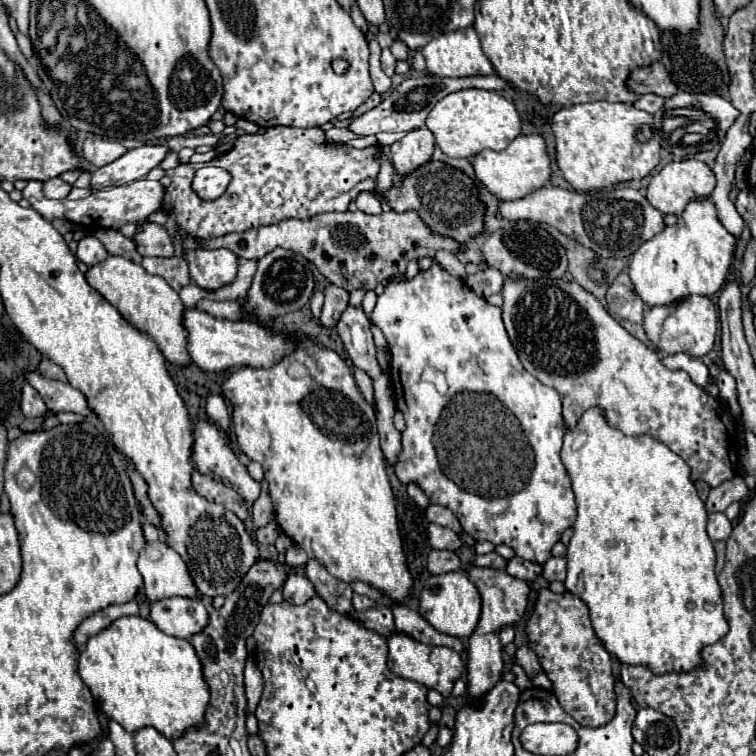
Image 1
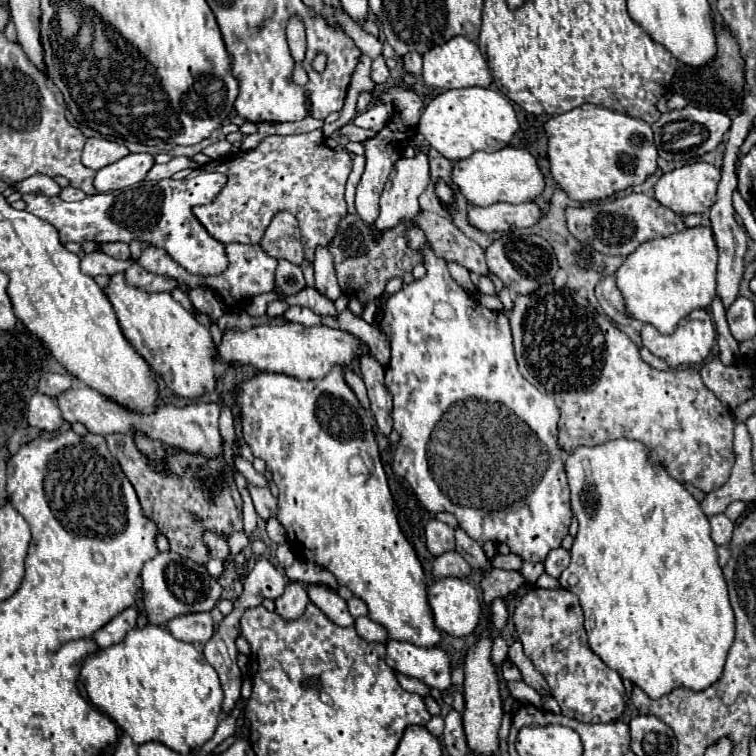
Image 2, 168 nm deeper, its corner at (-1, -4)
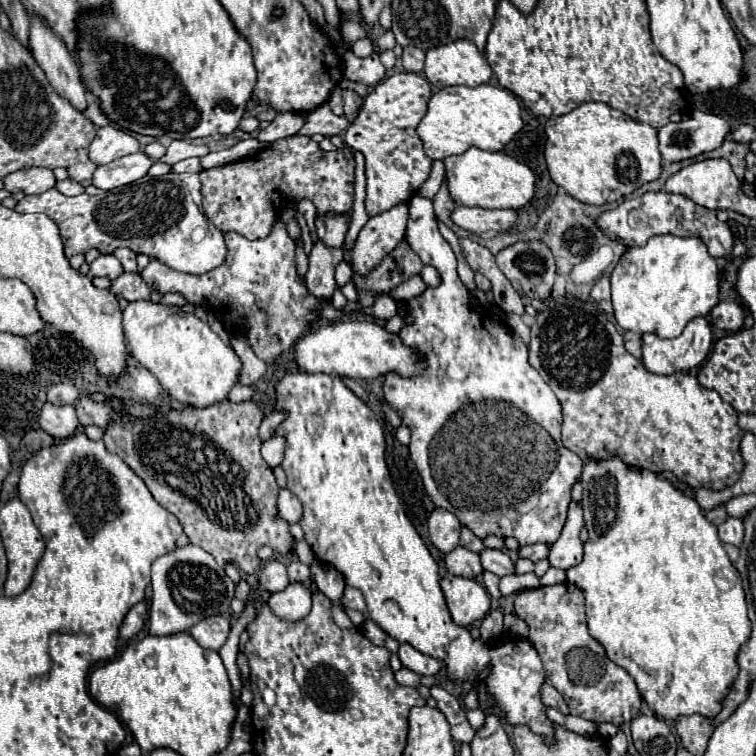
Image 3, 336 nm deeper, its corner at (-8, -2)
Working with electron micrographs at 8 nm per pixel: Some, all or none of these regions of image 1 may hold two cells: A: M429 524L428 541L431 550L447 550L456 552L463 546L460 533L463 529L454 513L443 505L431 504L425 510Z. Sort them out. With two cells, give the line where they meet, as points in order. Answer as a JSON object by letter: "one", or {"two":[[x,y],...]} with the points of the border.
{"A":{"two":[[429,522],[436,522],[442,526],[447,526],[458,535]]}}

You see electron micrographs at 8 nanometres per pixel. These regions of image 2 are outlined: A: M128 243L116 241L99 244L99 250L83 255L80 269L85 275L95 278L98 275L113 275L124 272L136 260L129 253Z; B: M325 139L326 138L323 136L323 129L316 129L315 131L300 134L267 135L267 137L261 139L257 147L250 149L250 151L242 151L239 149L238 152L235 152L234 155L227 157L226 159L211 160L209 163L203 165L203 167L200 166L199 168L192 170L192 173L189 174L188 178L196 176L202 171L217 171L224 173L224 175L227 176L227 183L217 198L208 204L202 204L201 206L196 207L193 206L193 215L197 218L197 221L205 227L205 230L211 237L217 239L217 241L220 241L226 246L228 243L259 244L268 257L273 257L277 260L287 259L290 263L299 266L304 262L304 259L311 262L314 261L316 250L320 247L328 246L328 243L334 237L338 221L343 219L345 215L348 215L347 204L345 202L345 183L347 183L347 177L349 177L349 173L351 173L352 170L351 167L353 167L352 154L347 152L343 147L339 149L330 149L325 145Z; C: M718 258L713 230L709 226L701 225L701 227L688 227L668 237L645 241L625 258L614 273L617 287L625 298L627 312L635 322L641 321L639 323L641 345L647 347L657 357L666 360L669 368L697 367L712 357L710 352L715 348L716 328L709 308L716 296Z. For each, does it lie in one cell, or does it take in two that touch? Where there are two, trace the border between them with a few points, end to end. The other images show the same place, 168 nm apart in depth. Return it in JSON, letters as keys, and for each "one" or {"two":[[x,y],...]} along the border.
{"A":{"two":[[99,250],[106,252],[114,259],[127,259],[130,255]]},"B":{"two":[[258,243],[268,223],[279,212],[287,211],[296,219],[304,258]]},"C":{"two":[[708,310],[695,308],[670,333],[660,332],[648,322],[641,325]]}}

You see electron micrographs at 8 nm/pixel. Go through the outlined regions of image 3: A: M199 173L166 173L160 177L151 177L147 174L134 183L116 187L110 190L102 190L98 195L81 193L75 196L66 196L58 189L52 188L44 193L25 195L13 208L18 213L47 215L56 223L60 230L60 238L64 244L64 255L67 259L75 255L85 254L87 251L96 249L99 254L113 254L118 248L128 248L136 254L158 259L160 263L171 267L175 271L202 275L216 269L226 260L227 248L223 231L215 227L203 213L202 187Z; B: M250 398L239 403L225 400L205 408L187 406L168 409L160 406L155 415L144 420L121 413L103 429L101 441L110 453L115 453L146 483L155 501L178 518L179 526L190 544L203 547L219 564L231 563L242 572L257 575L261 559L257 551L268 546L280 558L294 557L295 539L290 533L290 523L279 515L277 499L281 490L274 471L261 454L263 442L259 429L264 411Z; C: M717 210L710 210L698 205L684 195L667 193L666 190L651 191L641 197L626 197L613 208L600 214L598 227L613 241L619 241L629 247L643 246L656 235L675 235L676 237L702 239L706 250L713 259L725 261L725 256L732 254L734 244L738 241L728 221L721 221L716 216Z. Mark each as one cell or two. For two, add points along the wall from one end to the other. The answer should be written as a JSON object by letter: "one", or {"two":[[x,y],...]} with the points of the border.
{"A":"one","B":"one","C":"one"}

